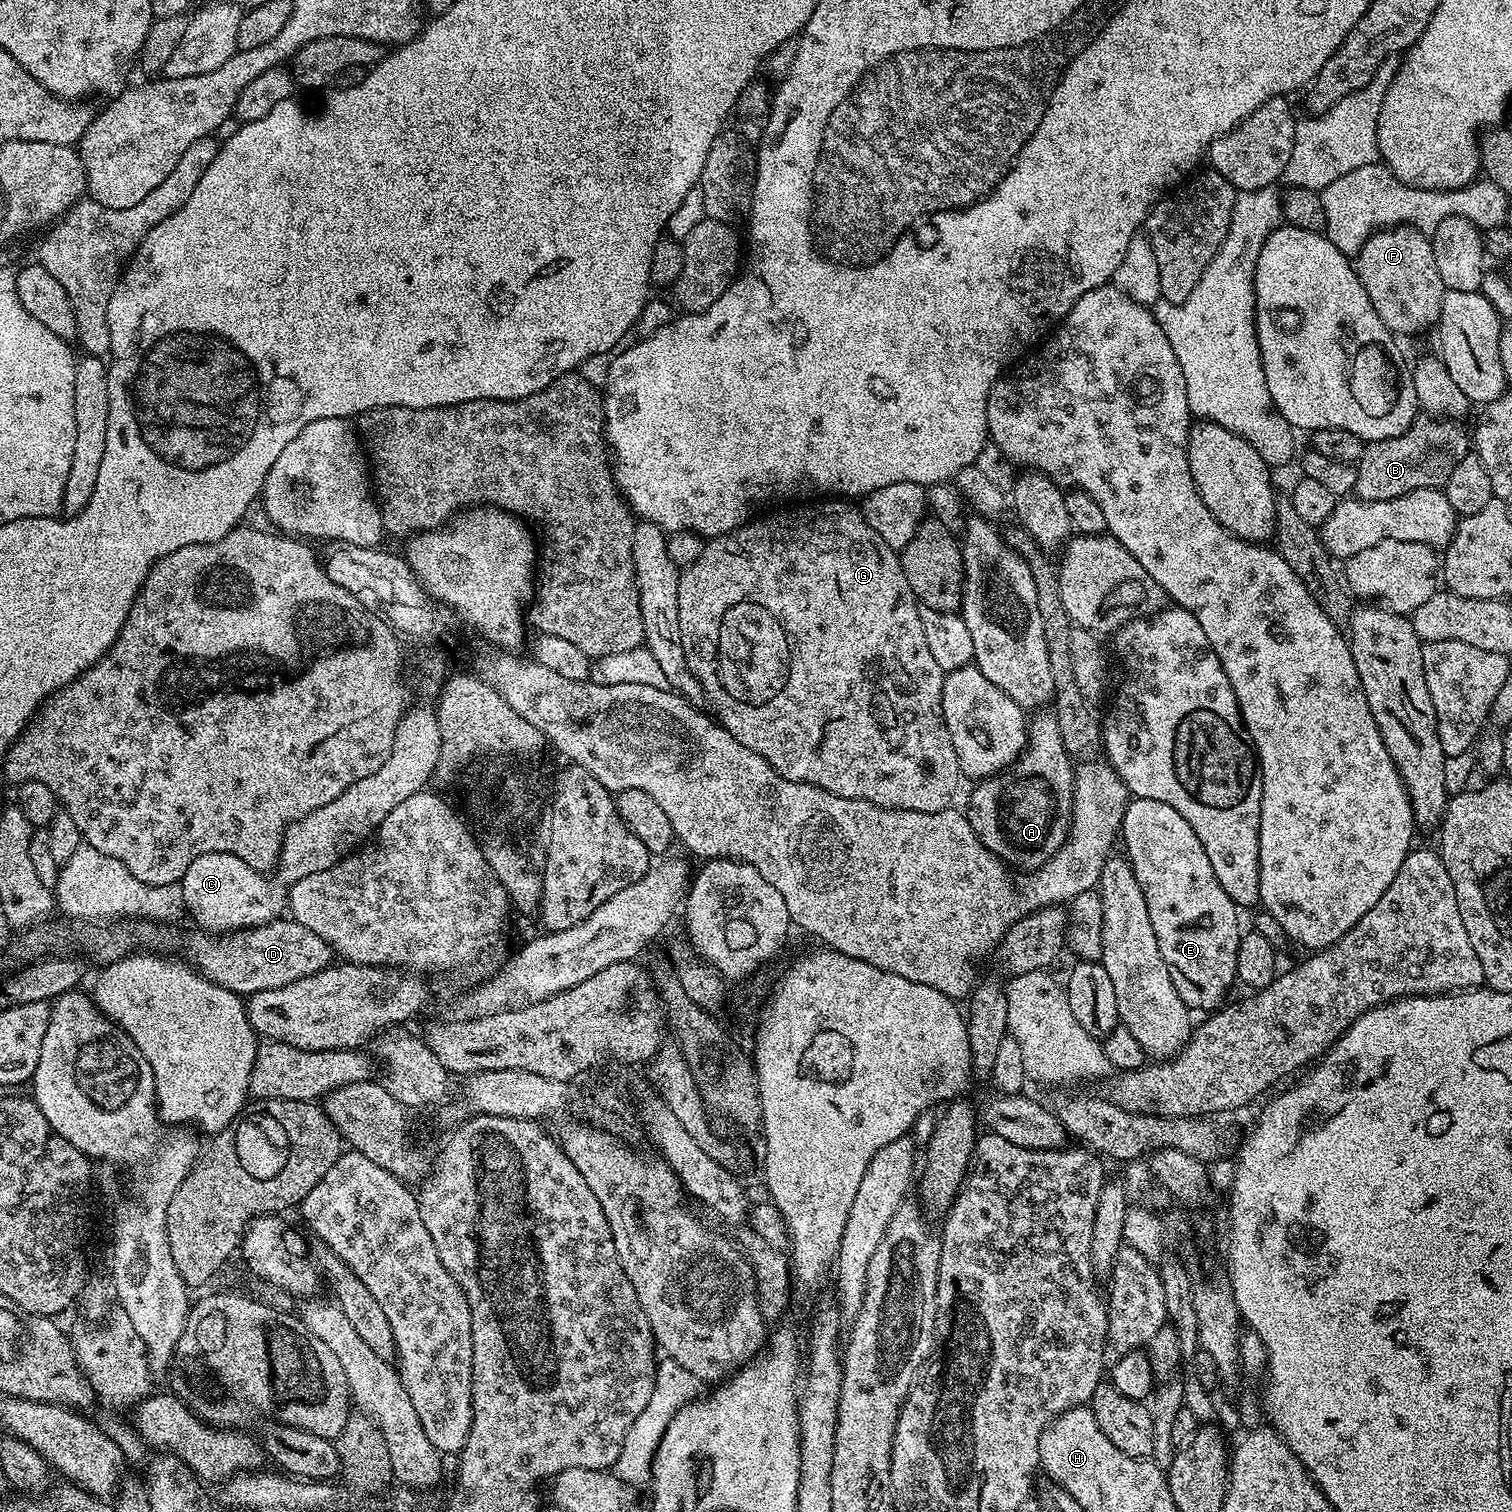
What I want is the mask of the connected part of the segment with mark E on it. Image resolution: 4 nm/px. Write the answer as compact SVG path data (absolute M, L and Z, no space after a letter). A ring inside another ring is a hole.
M1132 798L1124 811L1122 844L1123 840L1123 851L1132 864L1134 878L1138 878L1142 886L1142 894L1150 910L1150 922L1158 938L1158 950L1162 950L1162 958L1174 982L1174 990L1178 990L1182 1002L1190 1010L1201 1008L1204 1014L1208 1014L1219 1009L1227 1001L1224 999L1232 984L1237 983L1238 942L1242 935L1241 913L1230 894L1222 890L1218 878L1214 878L1214 866L1210 866L1210 858L1206 858L1206 850L1202 850L1202 842L1198 842L1194 826L1190 826L1190 822L1186 822L1186 818L1182 818L1174 806L1166 806L1166 802Z

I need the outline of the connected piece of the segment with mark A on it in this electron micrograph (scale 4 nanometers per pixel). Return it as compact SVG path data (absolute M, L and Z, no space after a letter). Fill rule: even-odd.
M1036 714L1031 717L1028 724L1028 745L1024 751L1020 753L1019 758L1007 768L1003 768L996 776L988 776L985 780L979 781L975 785L976 788L968 796L968 808L966 807L966 815L970 826L974 830L974 834L982 842L982 846L986 846L986 850L990 850L1005 864L1011 866L1013 869L1024 868L1023 870L1035 870L1041 868L1043 864L1050 859L1050 857L1058 851L1061 846L1068 840L1068 829L1072 827L1072 803L1074 802L1074 782L1076 781L1076 773L1074 771L1074 760L1068 755L1067 748L1063 746L1062 734L1058 730L1058 722L1052 714L1047 716L1040 716L1044 714Z

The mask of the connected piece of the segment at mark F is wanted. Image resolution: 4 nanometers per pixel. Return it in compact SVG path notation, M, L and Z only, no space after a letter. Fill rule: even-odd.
M1407 224L1382 228L1373 232L1354 256L1354 267L1356 277L1362 282L1378 318L1382 318L1389 333L1396 335L1397 332L1400 336L1412 336L1415 332L1424 332L1427 328L1435 329L1439 325L1442 298L1446 289L1435 266L1432 241L1427 235Z

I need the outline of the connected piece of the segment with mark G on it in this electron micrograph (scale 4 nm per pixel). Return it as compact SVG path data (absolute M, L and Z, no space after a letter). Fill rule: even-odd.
M824 498L819 502L804 502L799 506L785 507L788 508L785 512L772 512L769 516L757 515L749 520L747 524L740 528L735 528L733 532L711 537L705 543L702 554L698 554L696 561L687 565L681 571L680 581L678 582L678 626L682 634L682 646L686 654L686 662L692 675L698 678L698 682L704 688L707 703L712 703L713 710L711 709L711 711L714 713L715 719L735 740L742 742L742 746L754 750L754 754L762 754L762 758L766 758L768 765L774 770L778 770L778 774L782 774L782 778L793 780L799 784L813 784L819 788L830 790L842 798L874 802L883 808L914 810L915 812L937 812L953 803L952 795L955 794L960 780L962 781L958 754L954 754L954 742L950 742L950 730L946 730L946 722L942 714L942 686L944 685L946 673L940 669L938 662L934 662L934 654L930 654L930 646L926 646L926 634L922 630L922 618L920 617L921 605L916 597L912 595L910 586L906 582L906 574L902 574L897 549L891 548L886 542L882 542L882 538L878 538L878 534L874 534L874 530L866 522L863 511L857 505L855 508L852 504L855 503L849 502L844 498Z

